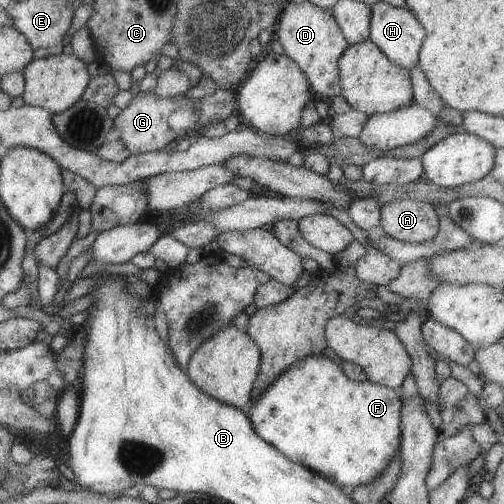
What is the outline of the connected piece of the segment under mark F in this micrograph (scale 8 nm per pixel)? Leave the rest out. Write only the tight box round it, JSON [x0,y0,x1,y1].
[249,353,400,491]

